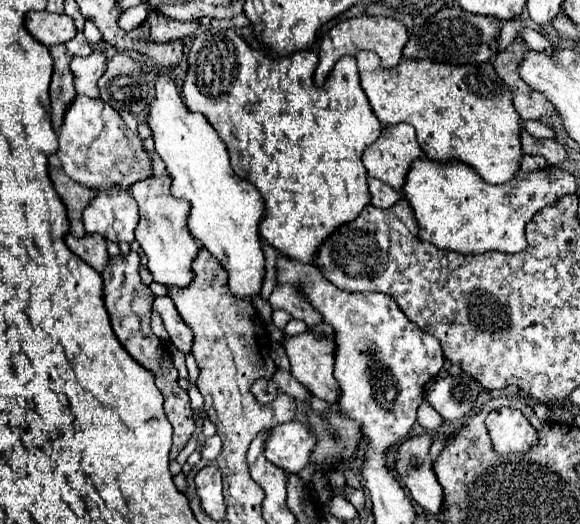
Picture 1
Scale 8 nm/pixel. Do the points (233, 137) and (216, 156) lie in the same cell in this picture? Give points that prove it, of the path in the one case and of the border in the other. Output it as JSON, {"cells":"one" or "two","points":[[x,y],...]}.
{"cells":"two","points":[[200,115],[208,120],[212,128],[218,133],[218,136],[224,141],[224,144],[226,144],[232,168],[238,173],[238,176],[248,181]]}

